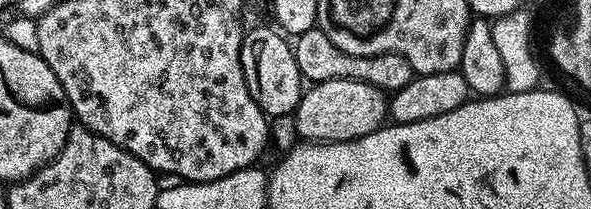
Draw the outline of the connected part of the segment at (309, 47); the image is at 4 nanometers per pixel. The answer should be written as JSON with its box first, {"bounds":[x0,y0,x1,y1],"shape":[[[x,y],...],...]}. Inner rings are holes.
{"bounds":[292,28,414,95],"shape":[[[319,28],[308,29],[296,34],[292,42],[295,63],[299,63],[299,71],[306,82],[330,81],[331,79],[355,79],[359,83],[371,83],[371,87],[379,87],[386,94],[392,95],[414,79],[413,68],[403,55],[384,53],[383,55],[347,55],[347,51],[339,51],[327,35]]]}

